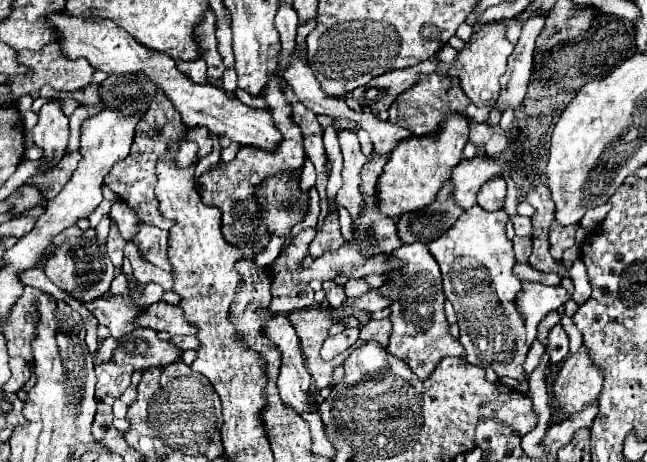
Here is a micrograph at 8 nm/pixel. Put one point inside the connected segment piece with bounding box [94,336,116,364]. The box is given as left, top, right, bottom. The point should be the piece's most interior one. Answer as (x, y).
(106, 348)

